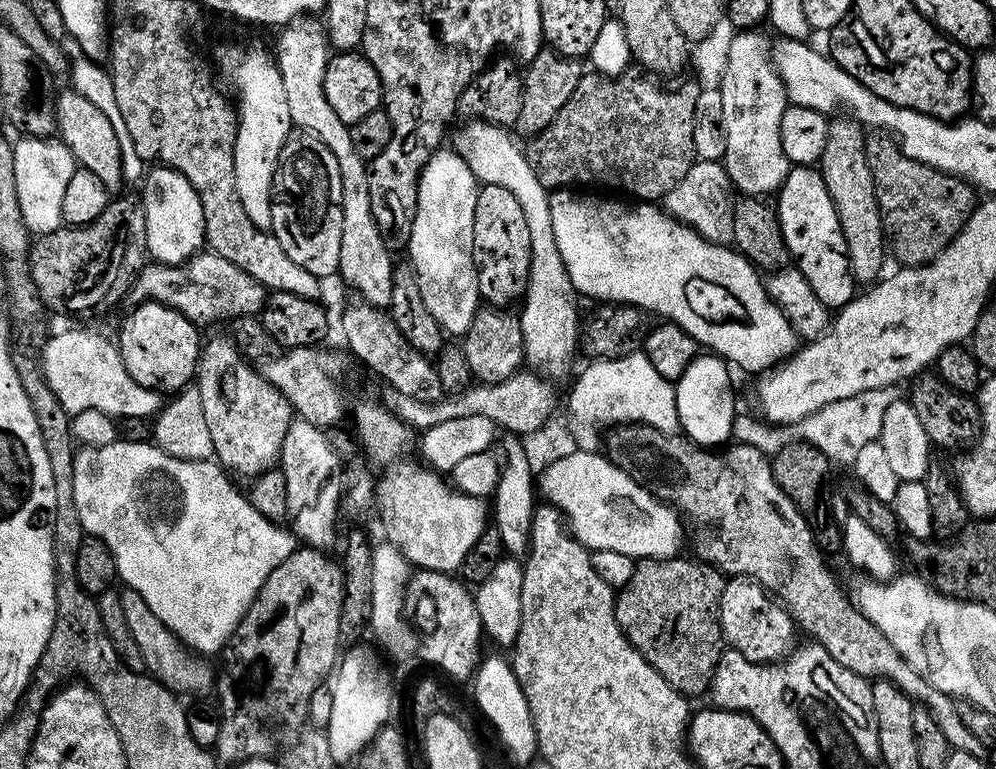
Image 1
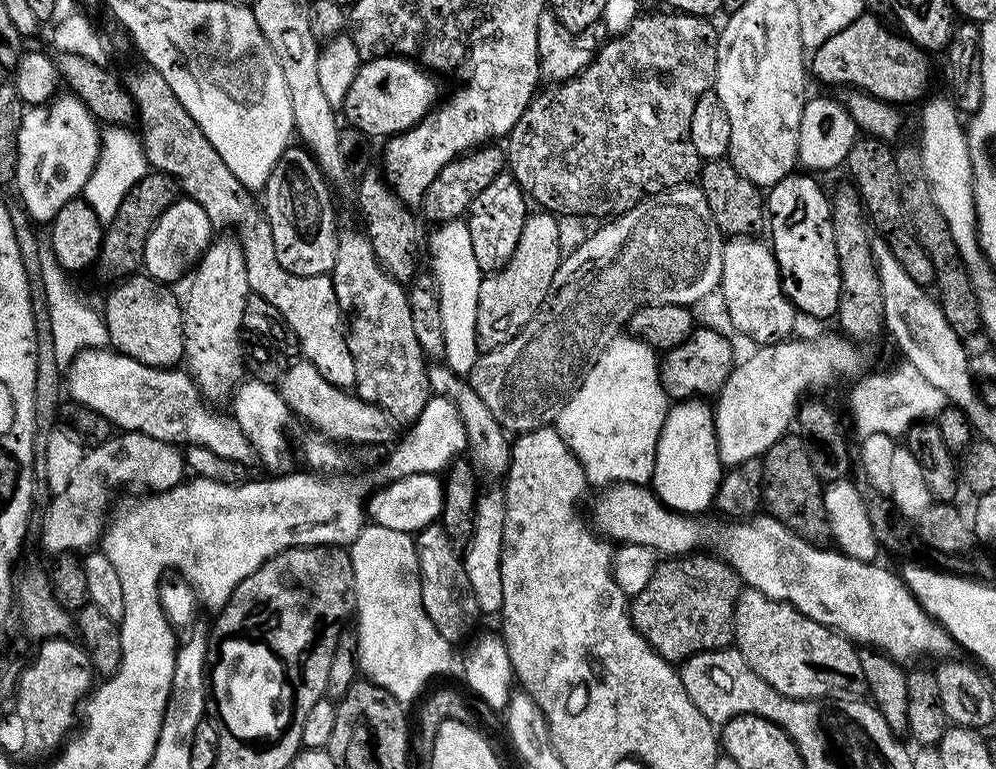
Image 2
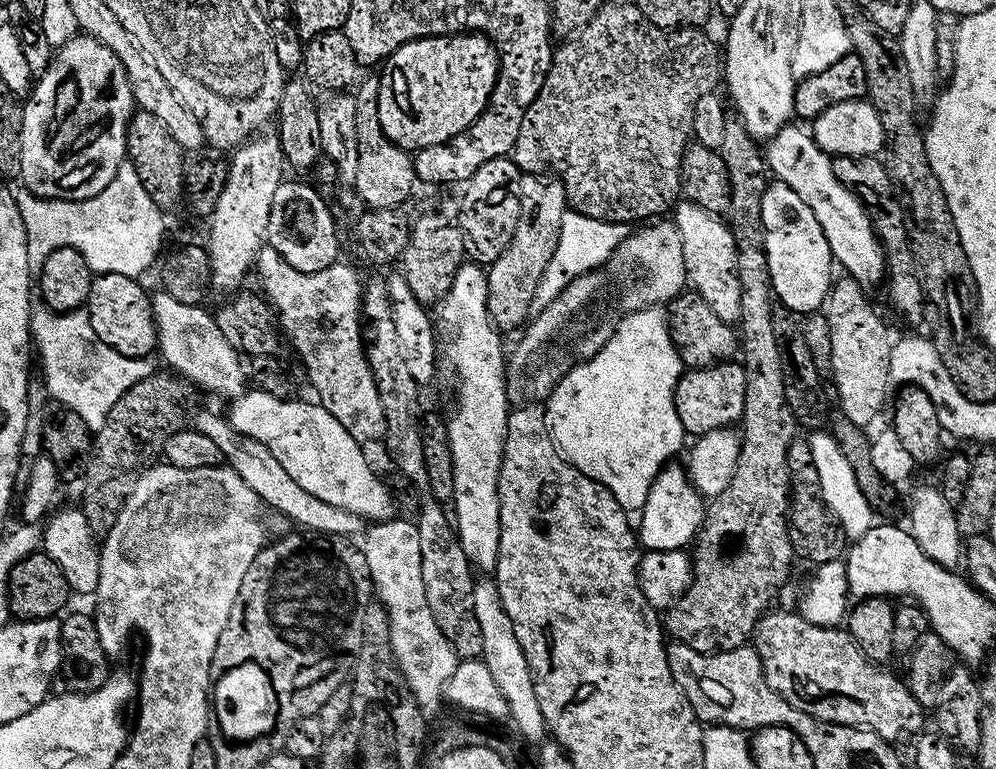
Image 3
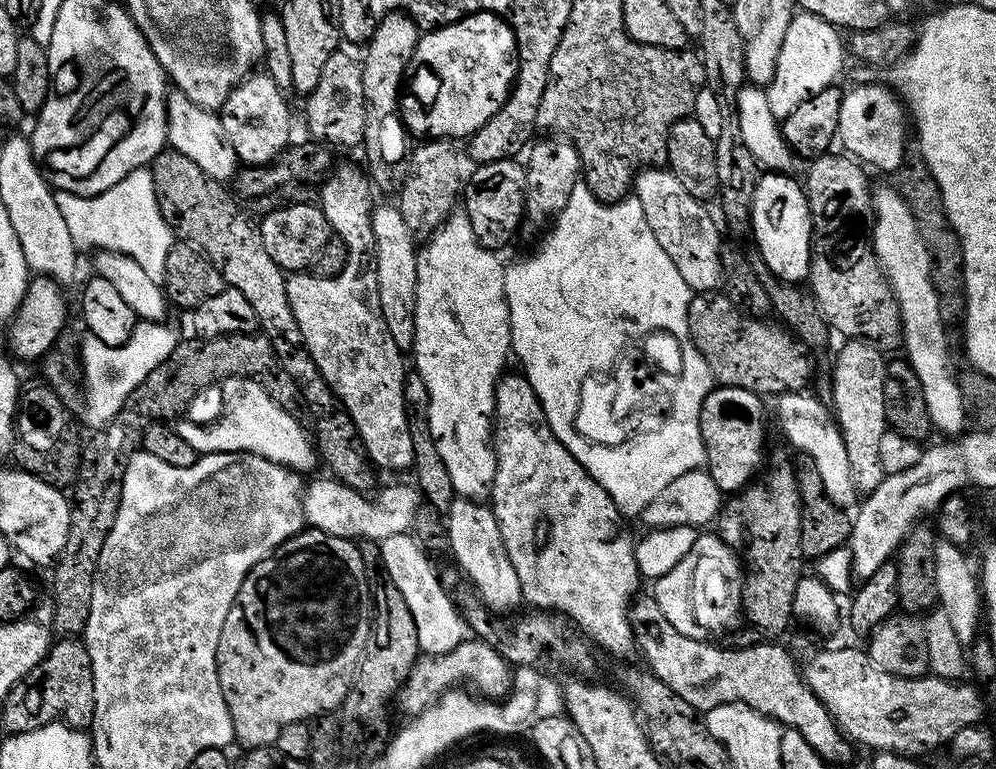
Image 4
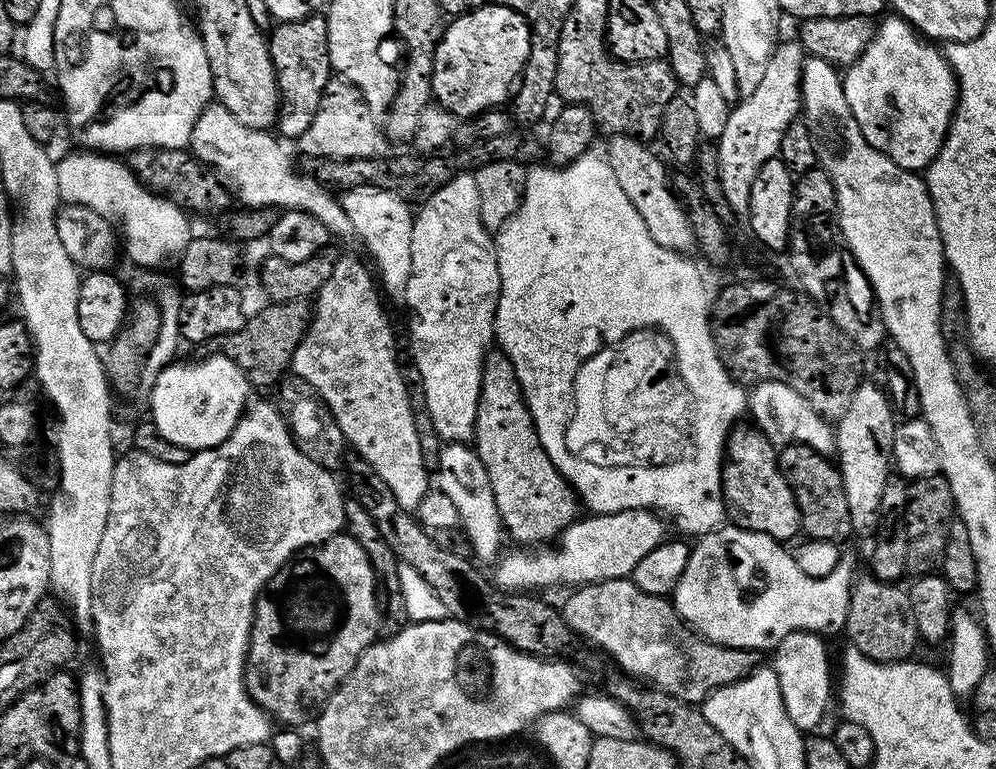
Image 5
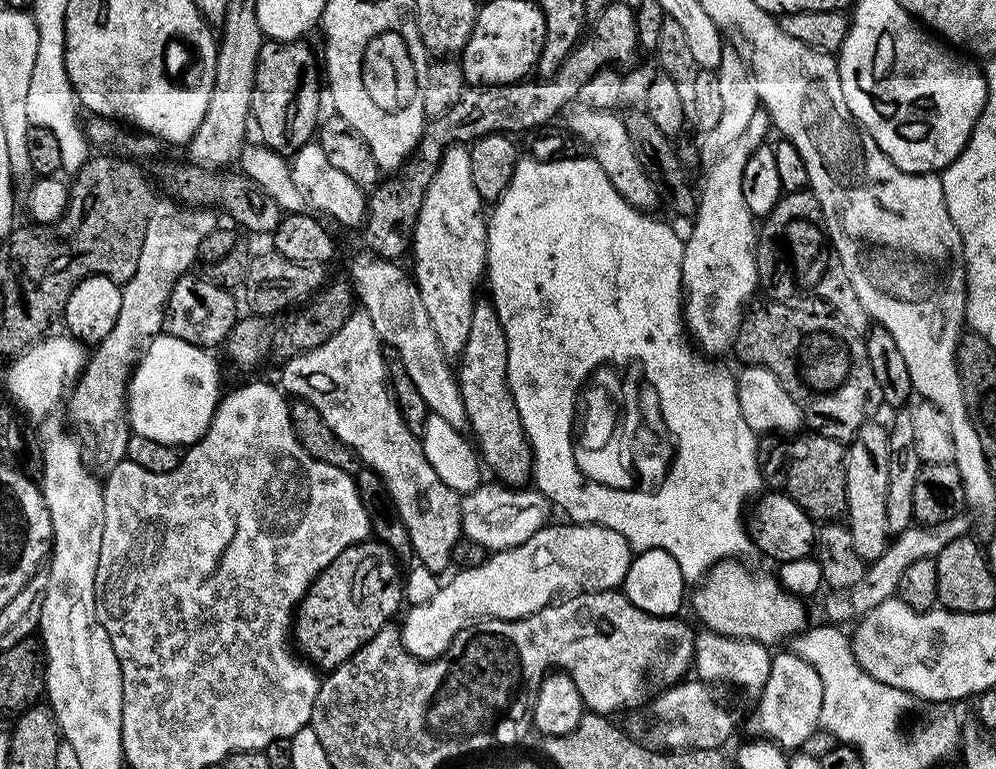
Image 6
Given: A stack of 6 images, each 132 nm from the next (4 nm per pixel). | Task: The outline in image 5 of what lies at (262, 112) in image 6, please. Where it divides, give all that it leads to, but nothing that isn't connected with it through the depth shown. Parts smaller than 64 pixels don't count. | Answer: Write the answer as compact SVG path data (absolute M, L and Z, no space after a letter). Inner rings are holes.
M313 14L301 20L277 23L275 27L271 29L272 36L270 32L267 37L270 58L276 71L276 85L280 91L280 107L276 109L275 127L280 128L281 137L284 135L297 138L303 135L310 122L313 122L315 111L318 110L318 104L322 99L323 88L334 76L328 49L328 22L323 15Z

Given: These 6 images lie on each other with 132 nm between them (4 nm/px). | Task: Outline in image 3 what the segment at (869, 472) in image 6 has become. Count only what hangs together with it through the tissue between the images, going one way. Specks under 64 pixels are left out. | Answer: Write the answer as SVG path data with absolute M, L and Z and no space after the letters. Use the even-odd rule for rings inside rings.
M844 274L833 283L826 301L826 315L830 326L832 378L840 395L839 407L850 422L867 429L868 423L884 408L884 399L890 389L890 352L894 336L888 333L876 308L868 304L865 285Z

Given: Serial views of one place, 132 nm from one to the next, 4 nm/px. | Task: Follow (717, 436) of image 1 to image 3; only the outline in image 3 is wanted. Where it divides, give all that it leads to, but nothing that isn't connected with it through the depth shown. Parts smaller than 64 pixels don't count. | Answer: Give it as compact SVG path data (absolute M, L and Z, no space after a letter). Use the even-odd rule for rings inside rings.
M676 462L669 463L656 475L644 507L639 509L638 539L647 551L687 549L695 541L704 520L705 497L689 480L687 471Z

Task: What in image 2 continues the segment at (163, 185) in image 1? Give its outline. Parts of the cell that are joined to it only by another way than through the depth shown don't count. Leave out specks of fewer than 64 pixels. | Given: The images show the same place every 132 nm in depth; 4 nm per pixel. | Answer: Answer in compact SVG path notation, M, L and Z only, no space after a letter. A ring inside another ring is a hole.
M179 197L163 212L146 240L143 271L153 280L172 284L199 263L213 239L214 229L210 218L206 218L206 210L188 197Z

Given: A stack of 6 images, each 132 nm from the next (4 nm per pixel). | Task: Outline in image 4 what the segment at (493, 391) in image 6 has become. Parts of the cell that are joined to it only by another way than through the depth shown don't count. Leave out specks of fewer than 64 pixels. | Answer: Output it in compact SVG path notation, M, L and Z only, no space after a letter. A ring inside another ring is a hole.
M505 371L496 384L496 415L494 417L492 448L496 451L496 473L492 479L490 507L496 516L498 530L502 534L502 546L506 548L510 563L514 566L515 573L518 574L518 582L522 586L522 594L524 595L523 603L525 605L532 604L528 606L536 610L543 610L548 614L559 614L569 621L572 619L581 628L579 631L597 649L600 647L602 651L613 652L616 656L622 655L623 652L633 651L636 648L636 637L632 635L630 601L641 591L639 588L640 584L642 585L642 577L636 565L634 536L628 533L629 521L620 513L618 506L614 506L614 498L610 498L610 494L606 494L606 490L602 490L600 483L582 467L580 461L574 458L574 454L570 450L566 450L566 446L562 446L562 442L558 442L558 438L552 433L546 422L542 402L538 402L538 394L534 394L534 386L530 386L528 379L519 371Z

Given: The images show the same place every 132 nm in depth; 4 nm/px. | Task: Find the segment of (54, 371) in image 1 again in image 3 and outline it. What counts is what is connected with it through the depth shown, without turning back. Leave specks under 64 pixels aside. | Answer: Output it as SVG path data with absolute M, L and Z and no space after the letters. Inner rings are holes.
M216 412L198 413L194 420L194 427L200 432L205 432L218 445L218 450L222 450L225 461L242 478L242 482L246 482L246 486L250 486L250 490L254 490L254 494L260 496L265 505L270 504L278 511L285 512L290 519L297 520L306 527L303 529L311 530L316 534L349 538L355 537L356 531L357 533L361 531L360 517L338 506L330 506L330 502L322 502L322 498L314 498L306 494L306 490L302 490L302 486L298 486L298 482L294 482L294 478L290 478L286 470L282 470L282 462L278 462L278 458L274 458L274 454L270 454L270 450L266 450L262 442L249 436L241 436L221 413L220 416Z

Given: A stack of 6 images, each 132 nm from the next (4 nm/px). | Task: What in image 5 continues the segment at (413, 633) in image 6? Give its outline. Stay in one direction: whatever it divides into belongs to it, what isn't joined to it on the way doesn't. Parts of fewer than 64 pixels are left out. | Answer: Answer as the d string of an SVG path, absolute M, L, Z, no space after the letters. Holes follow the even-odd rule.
M647 508L607 514L588 514L585 517L585 520L584 517L577 518L570 527L564 529L558 537L558 542L551 546L544 546L536 551L516 550L520 552L512 552L509 556L501 555L495 565L495 567L497 566L496 580L494 576L495 587L506 592L528 594L533 590L540 590L536 588L556 588L560 583L583 586L597 584L600 580L622 580L631 577L634 566L638 566L638 562L642 562L642 558L646 558L646 554L650 554L650 550L654 550L666 539L665 517Z

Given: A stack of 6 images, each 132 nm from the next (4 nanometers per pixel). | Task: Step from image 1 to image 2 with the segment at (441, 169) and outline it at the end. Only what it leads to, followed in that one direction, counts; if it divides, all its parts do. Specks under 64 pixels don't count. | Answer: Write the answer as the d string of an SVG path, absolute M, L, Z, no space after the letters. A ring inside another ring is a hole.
M467 219L448 220L437 227L432 237L427 237L426 252L432 255L432 276L442 310L442 330L446 334L446 350L442 360L450 371L468 374L481 351L476 341L478 322L478 286L482 273L478 258L474 258L474 245L470 242Z

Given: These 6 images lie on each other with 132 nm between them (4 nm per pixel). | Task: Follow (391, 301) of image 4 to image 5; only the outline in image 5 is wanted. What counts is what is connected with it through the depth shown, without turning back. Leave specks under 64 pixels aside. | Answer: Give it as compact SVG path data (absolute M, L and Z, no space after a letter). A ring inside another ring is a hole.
M369 184L345 188L339 193L338 199L342 210L346 210L346 218L350 222L354 236L364 243L365 250L372 255L371 263L383 291L387 295L389 292L396 302L403 301L406 282L410 282L410 238L414 219L413 209L408 209L411 208L409 201L402 199L396 192L382 190Z

